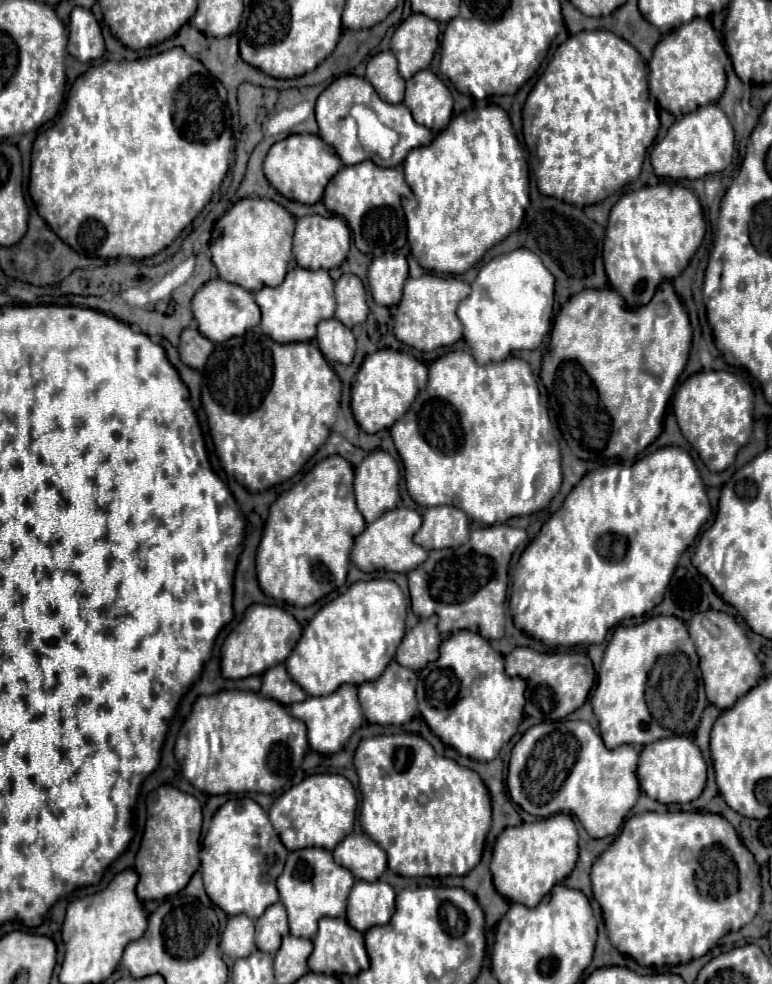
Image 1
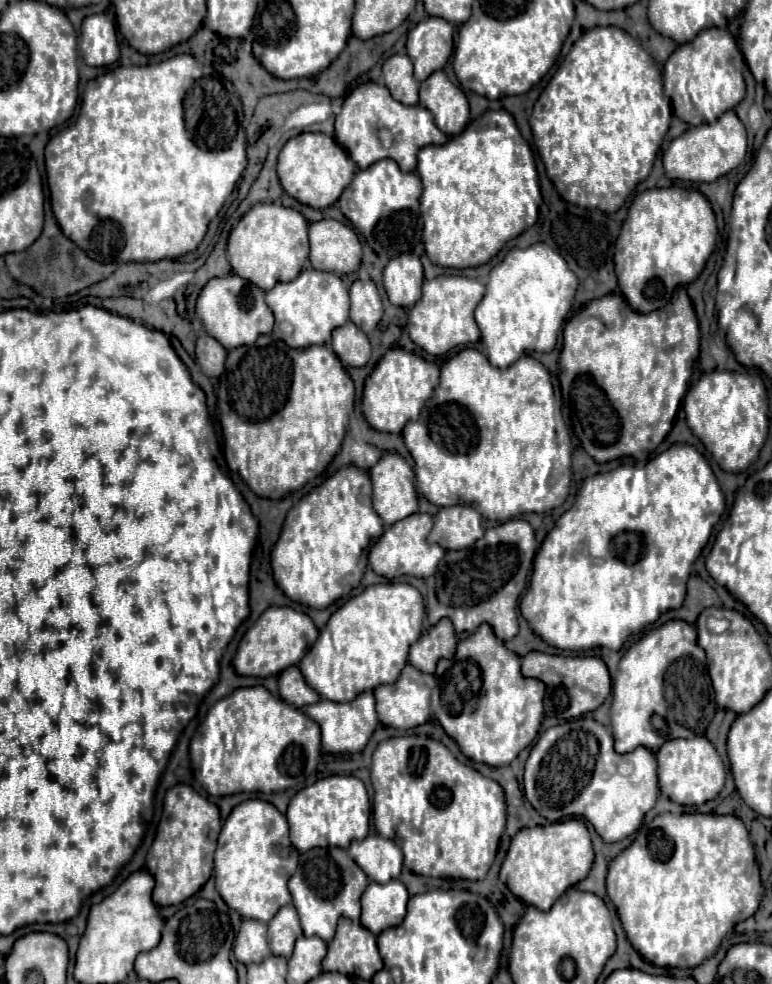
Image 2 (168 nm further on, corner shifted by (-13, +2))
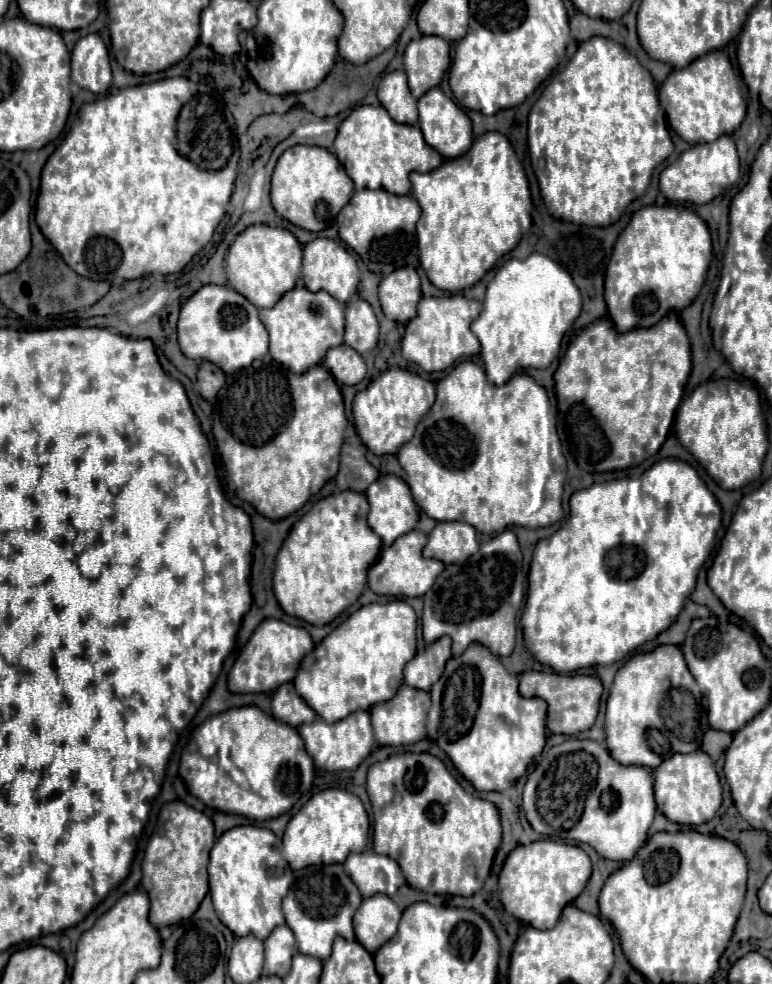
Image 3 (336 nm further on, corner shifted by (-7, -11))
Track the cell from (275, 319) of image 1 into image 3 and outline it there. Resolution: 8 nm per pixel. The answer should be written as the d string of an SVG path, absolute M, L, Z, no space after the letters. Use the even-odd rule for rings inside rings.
M302 285L288 291L272 309L260 309L260 321L270 333L270 355L294 373L322 363L330 347L344 343L344 305L324 291L312 293Z

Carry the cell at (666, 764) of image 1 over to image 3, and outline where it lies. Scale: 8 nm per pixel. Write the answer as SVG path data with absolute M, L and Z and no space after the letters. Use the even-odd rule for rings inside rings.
M704 751L676 753L664 759L654 769L654 793L658 811L662 811L670 821L680 825L700 825L714 817L722 805L722 785L720 777L712 765L712 759Z

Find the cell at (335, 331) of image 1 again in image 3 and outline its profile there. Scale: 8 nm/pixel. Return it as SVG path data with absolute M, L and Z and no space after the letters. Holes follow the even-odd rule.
M338 345L328 349L324 367L334 375L334 379L342 385L356 385L366 375L366 365L360 353L356 353L348 345Z

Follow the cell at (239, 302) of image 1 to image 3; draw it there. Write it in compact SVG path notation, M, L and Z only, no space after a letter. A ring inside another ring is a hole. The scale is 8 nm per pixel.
M204 285L182 305L178 341L186 357L212 361L224 373L234 373L268 353L268 331L258 319L258 307L226 285Z

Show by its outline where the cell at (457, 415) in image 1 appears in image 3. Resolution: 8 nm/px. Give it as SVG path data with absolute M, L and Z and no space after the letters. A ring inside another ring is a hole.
M472 361L458 363L450 375L446 375L442 381L438 381L438 385L436 385L436 403L432 405L432 409L418 423L412 441L402 445L400 451L398 451L398 461L400 461L402 469L406 471L406 483L410 485L410 491L412 491L412 497L414 497L416 505L428 517L432 517L436 521L468 521L472 527L476 527L476 531L486 533L486 535L502 533L504 529L514 527L514 525L534 527L536 529L536 527L548 527L552 523L561 521L564 517L562 495L566 479L566 459L557 434L554 412L554 409L548 409L546 389L542 385L538 385L530 375L518 373L508 383L498 387L498 385L492 385L486 379L484 369L480 365L476 365Z

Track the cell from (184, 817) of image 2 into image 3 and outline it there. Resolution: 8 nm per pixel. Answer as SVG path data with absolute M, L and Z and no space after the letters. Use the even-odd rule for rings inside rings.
M184 801L162 805L142 861L142 889L150 895L150 921L154 927L188 919L198 909L208 893L206 865L212 845L214 823L202 811L196 811Z

